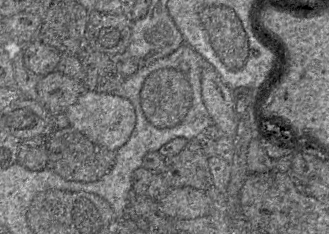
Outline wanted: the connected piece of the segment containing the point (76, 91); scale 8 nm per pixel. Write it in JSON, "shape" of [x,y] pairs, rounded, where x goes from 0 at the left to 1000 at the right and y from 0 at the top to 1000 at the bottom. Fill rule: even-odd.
{"shape":[[[179,303],[125,325],[112,427],[158,487],[198,479],[258,389],[246,342],[216,333]]]}

